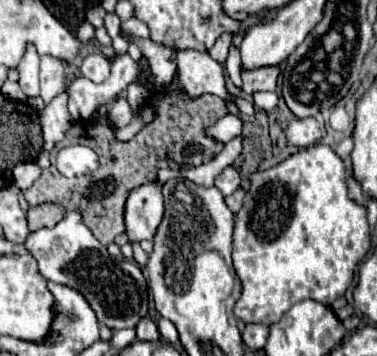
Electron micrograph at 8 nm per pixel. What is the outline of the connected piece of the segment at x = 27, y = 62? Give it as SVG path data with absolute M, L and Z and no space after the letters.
M29 45L17 71L19 71L19 85L23 93L29 97L37 97L39 95L39 55L33 49L33 45Z

